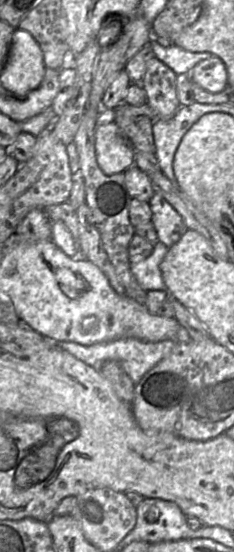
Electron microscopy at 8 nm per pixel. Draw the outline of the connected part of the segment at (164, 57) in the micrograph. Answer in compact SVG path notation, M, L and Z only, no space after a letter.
M154 37L148 45L151 46L155 57L177 75L189 74L195 65L213 56L208 52L189 52L175 44L163 47L155 41Z

